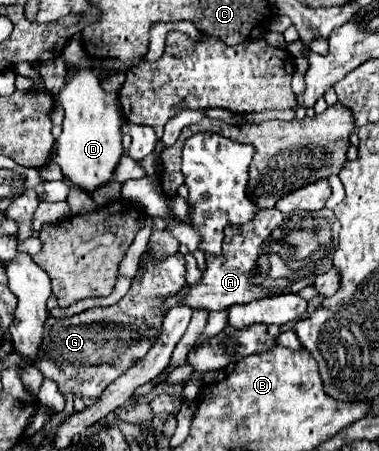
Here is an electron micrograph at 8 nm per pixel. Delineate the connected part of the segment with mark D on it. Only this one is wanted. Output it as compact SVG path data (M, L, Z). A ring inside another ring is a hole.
M72 39L64 51L62 57L68 65L80 67L74 79L66 85L66 89L60 93L60 103L64 107L64 123L62 123L62 135L56 139L56 151L52 153L52 159L62 167L62 173L66 179L70 179L74 185L86 189L92 193L98 185L108 183L118 159L122 157L122 135L120 127L124 123L120 113L120 101L118 95L106 93L100 87L100 79L92 73L90 61L86 59L84 47L80 41Z

